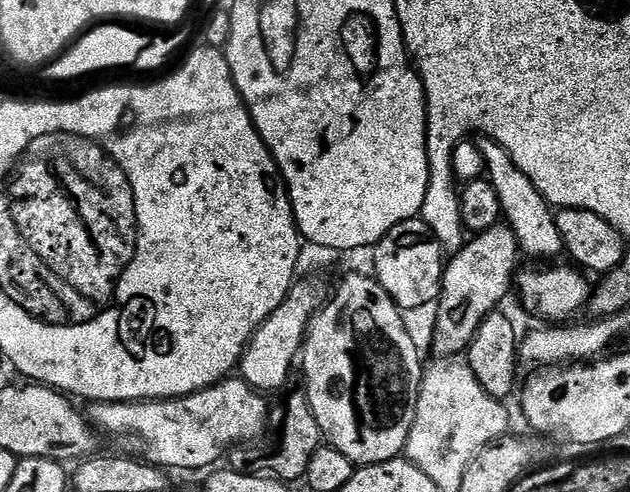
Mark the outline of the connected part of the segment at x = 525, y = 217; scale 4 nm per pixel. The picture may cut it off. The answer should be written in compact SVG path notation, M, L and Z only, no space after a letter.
M479 135L476 140L480 154L486 163L485 175L490 184L496 190L496 198L500 198L500 206L505 223L510 225L514 232L514 237L518 243L519 249L526 252L538 262L550 262L563 255L564 245L560 226L558 225L555 213L552 211L552 205L536 190L532 178L512 162L510 152L504 150L504 146L496 143L491 136Z

